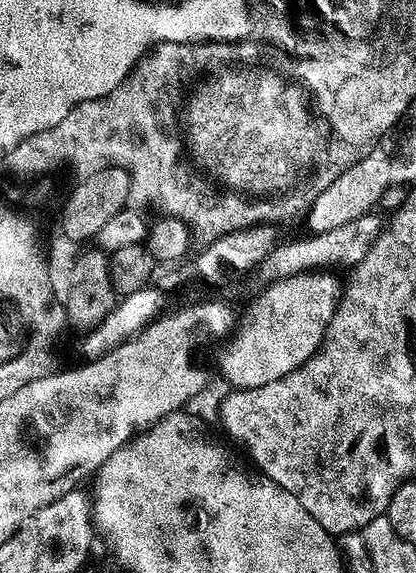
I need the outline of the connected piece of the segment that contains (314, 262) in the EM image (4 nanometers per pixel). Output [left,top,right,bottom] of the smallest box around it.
[260,214,384,281]

